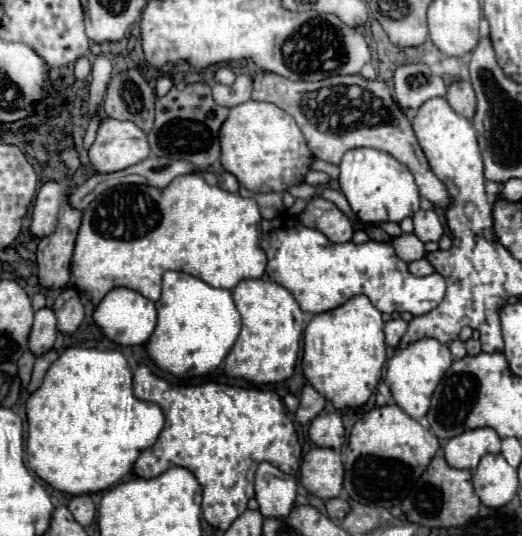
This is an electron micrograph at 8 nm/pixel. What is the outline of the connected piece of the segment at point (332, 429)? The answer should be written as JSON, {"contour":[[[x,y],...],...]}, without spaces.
{"contour":[[[321,412],[309,426],[309,438],[323,448],[341,450],[345,442],[345,428],[337,414]]]}

